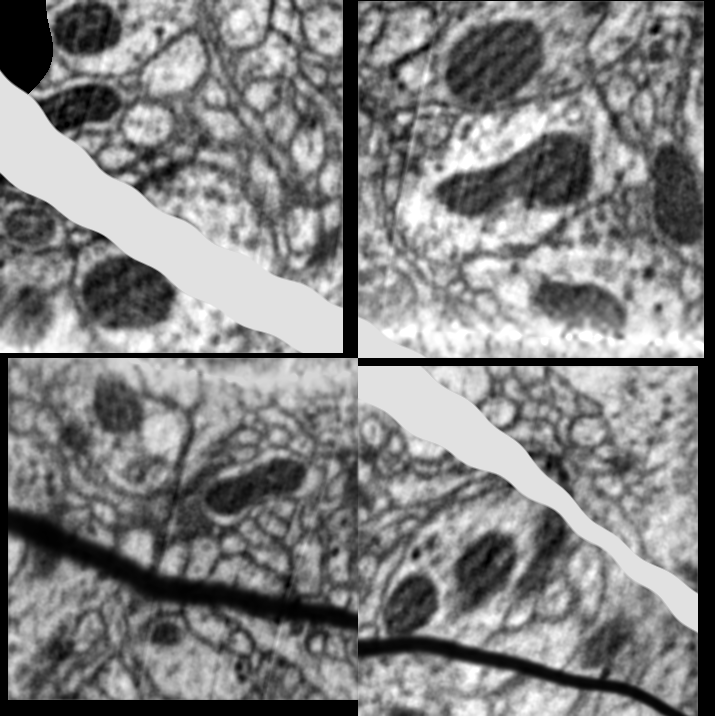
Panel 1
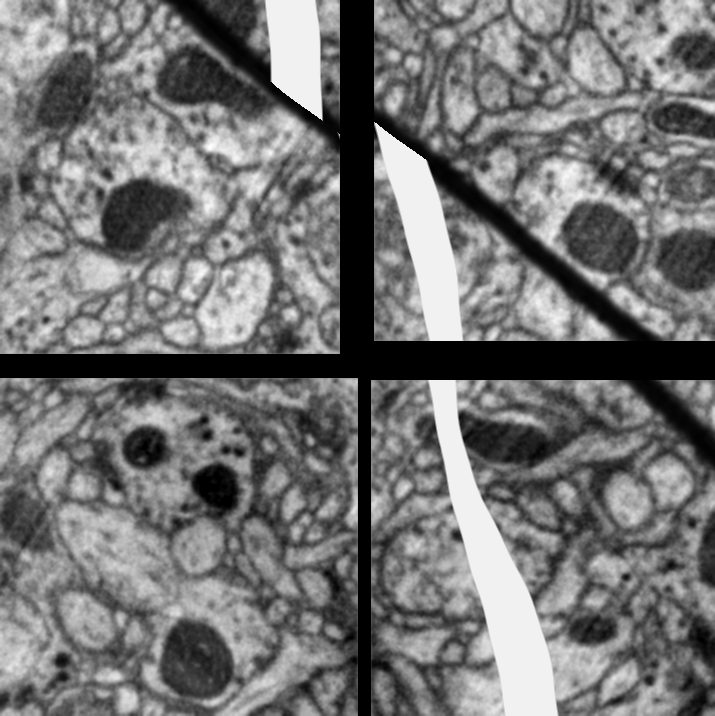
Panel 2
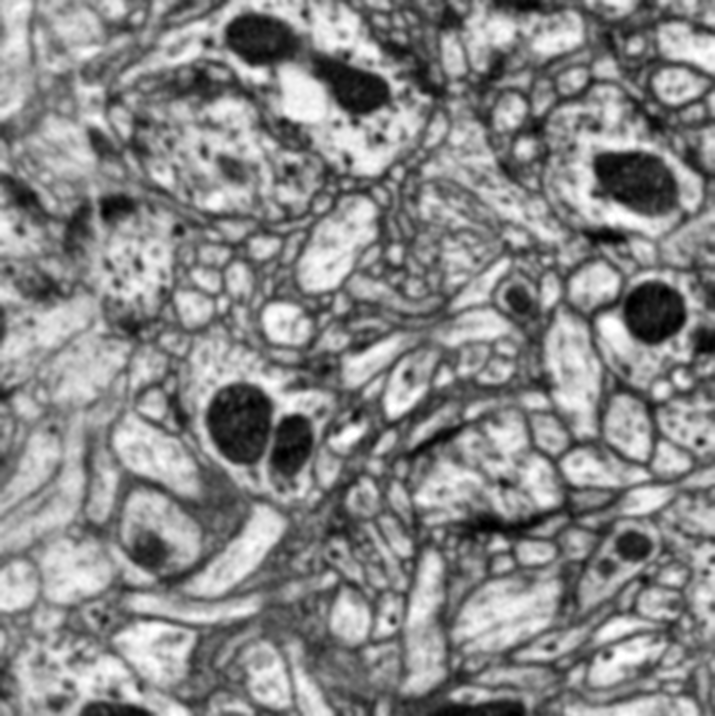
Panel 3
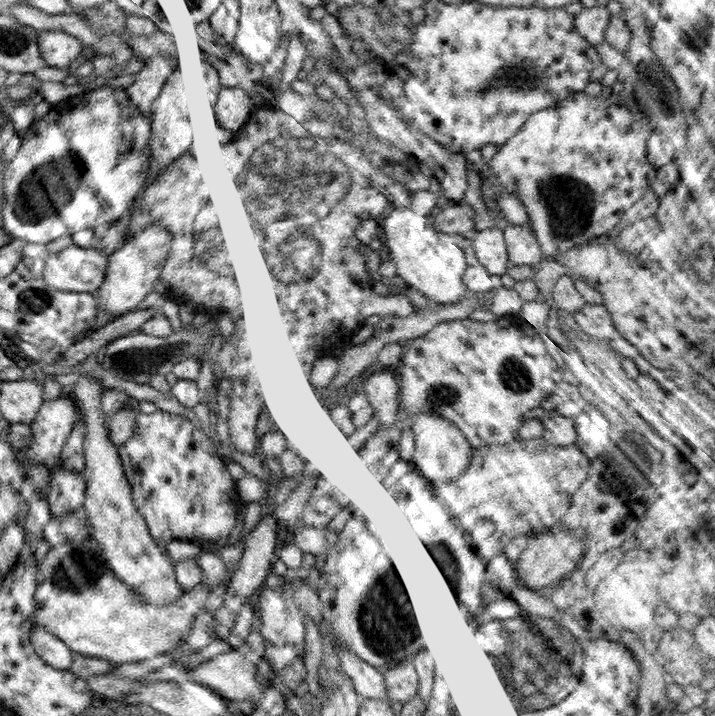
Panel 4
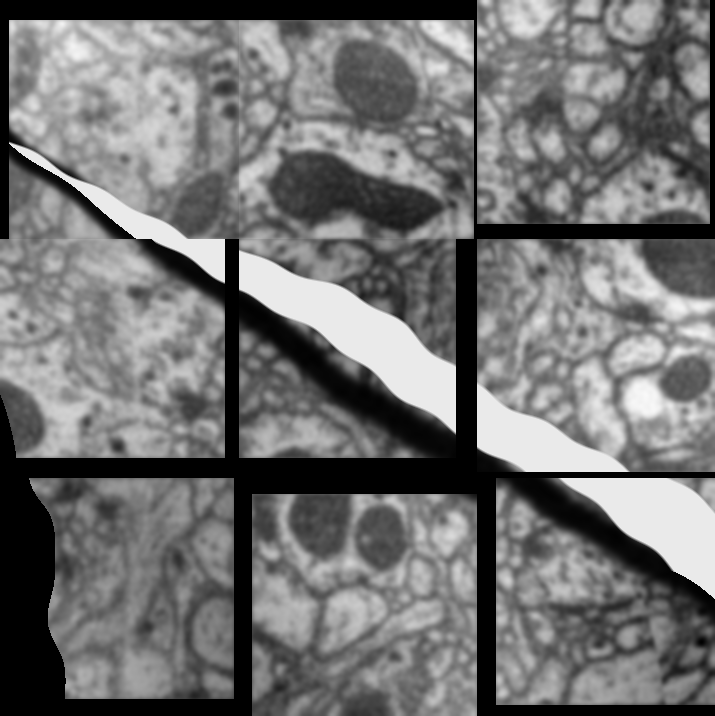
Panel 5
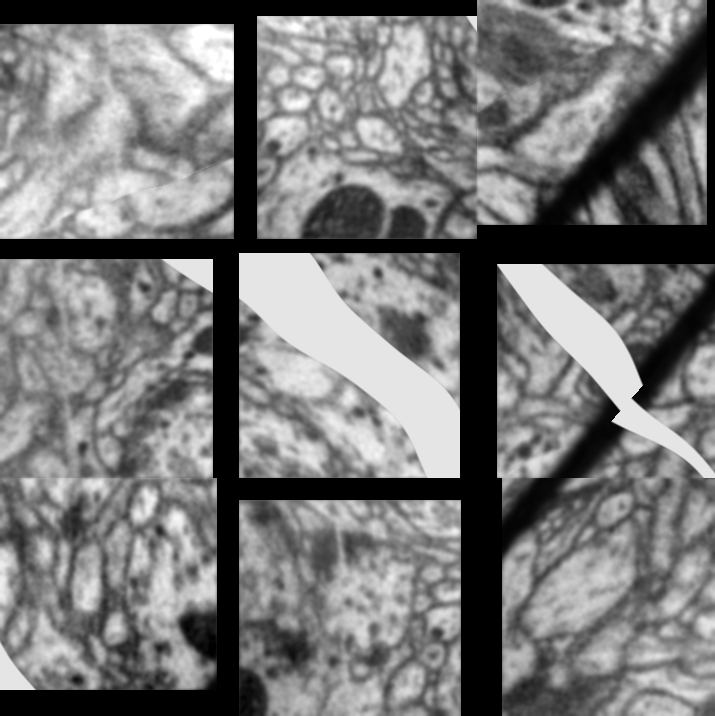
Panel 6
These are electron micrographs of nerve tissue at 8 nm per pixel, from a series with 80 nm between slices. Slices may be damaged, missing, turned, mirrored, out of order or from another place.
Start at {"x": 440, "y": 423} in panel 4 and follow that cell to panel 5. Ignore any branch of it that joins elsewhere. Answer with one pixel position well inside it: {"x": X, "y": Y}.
{"x": 353, "y": 612}

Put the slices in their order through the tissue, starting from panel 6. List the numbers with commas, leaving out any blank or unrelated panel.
6, 3, 5, 1, 2, 4

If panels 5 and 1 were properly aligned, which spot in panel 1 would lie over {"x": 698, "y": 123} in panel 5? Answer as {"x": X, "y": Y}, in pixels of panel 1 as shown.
{"x": 169, "y": 125}

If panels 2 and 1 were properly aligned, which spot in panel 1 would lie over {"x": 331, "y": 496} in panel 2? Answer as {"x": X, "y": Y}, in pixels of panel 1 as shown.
{"x": 340, "y": 560}

